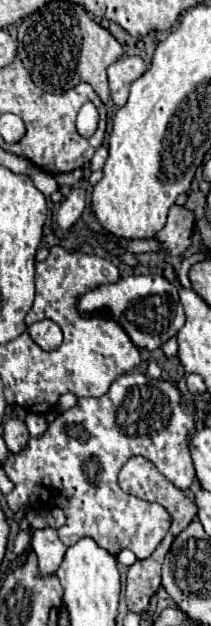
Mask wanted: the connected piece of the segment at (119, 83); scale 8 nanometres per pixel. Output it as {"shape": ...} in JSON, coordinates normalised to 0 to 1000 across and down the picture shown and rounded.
{"shape":[[[668,89],[564,93],[545,102],[526,102],[526,105],[507,109],[526,160],[545,163],[545,169],[583,169],[583,166],[602,163],[621,131],[640,131],[687,112],[697,112],[697,105],[687,105],[687,99],[668,96]]]}

